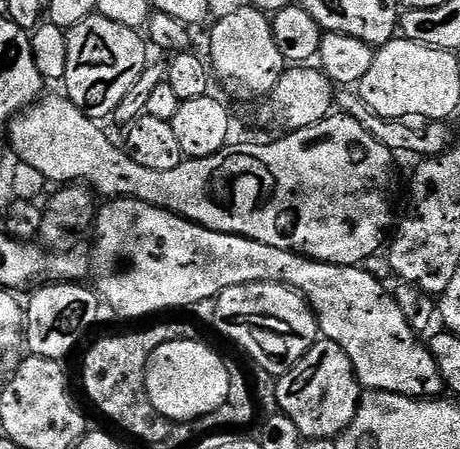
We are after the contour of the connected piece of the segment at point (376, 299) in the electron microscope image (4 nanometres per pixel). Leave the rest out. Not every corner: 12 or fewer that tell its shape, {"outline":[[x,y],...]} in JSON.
{"outline":[[139,199],[92,223],[118,315],[282,283],[367,392],[443,394],[393,294]]}

